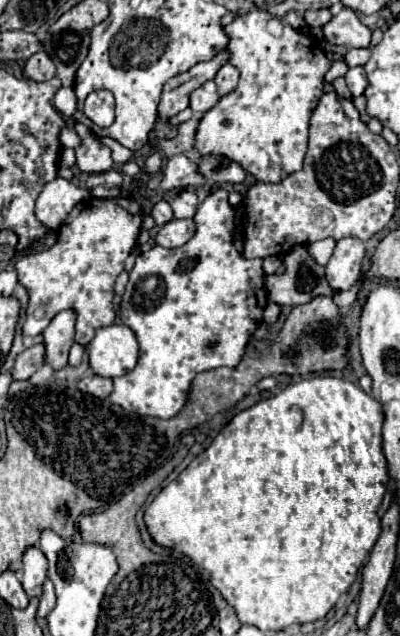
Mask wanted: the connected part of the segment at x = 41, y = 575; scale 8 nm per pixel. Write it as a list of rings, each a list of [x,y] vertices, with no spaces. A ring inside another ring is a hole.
[[[27,547],[23,555],[21,583],[29,597],[39,597],[47,579],[47,559],[39,547]]]

